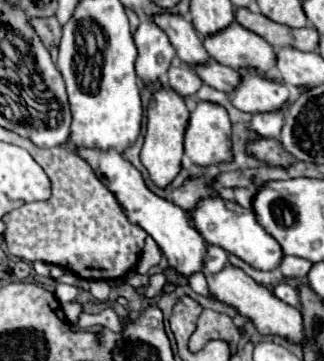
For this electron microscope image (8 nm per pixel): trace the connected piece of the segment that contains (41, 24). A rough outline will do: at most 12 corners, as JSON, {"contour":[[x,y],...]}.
{"contour":[[32,17],[30,27],[52,59],[58,57],[62,27],[56,17]]}

